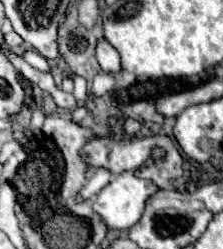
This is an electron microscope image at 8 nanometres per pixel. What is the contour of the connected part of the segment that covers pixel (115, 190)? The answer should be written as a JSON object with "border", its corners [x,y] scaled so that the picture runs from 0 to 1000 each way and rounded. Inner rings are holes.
{"border":[[[552,687],[453,759],[417,839],[489,904],[489,920],[578,920],[632,880],[650,807],[695,767],[704,751],[686,727],[632,719],[596,703],[596,687]]]}

